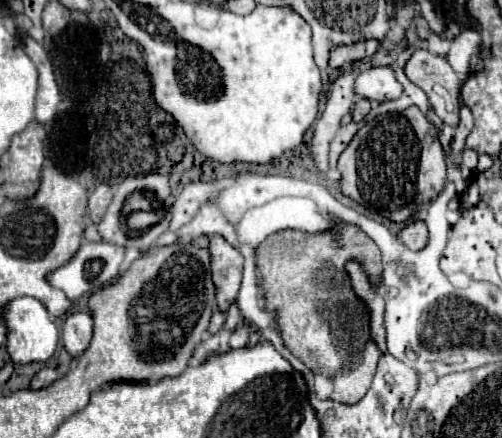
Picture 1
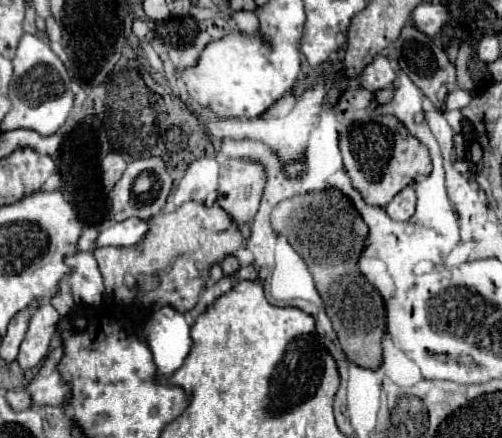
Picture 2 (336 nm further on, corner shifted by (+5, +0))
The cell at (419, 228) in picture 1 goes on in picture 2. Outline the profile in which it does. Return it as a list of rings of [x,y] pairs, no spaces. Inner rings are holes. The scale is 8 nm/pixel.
[[[406,186],[402,192],[398,192],[394,200],[386,206],[388,216],[398,222],[410,220],[414,216],[414,210],[416,210],[416,194],[412,186]]]

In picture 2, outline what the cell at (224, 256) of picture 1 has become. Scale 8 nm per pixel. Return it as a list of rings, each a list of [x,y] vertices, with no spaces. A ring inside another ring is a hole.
[[[222,160],[216,204],[220,208],[226,208],[234,224],[242,224],[242,230],[258,212],[262,188],[262,166],[244,160]]]

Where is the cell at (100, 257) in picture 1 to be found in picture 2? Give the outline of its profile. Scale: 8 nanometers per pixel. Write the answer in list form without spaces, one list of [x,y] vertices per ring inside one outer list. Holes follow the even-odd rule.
[[[128,218],[124,222],[118,222],[118,226],[106,226],[98,240],[96,246],[100,244],[122,244],[122,246],[132,246],[144,238],[148,230],[148,224],[138,218]]]

